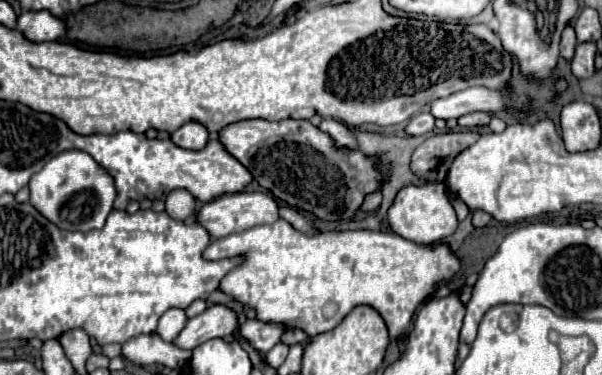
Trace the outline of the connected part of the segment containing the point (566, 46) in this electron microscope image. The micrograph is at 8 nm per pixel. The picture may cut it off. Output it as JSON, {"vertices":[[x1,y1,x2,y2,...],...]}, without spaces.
{"vertices":[[567,24,563,28,563,34,561,34,561,56,565,60,571,60,573,52,575,52,575,46,577,46,577,38,575,38,575,30,571,24]]}

